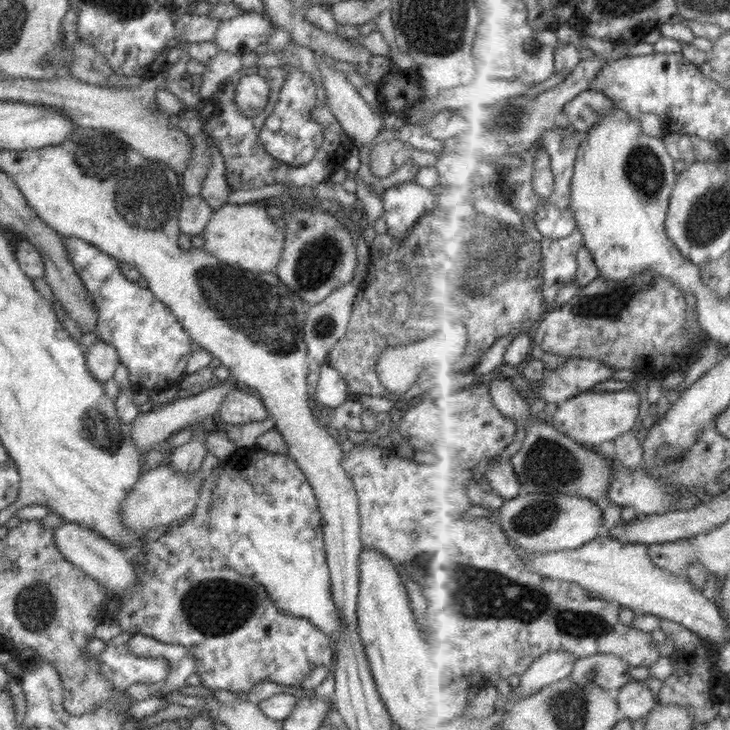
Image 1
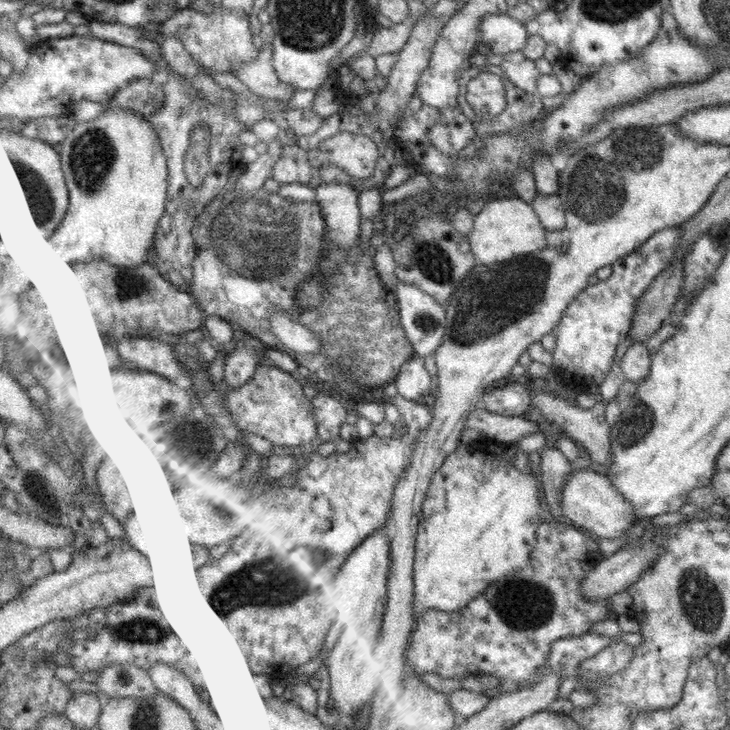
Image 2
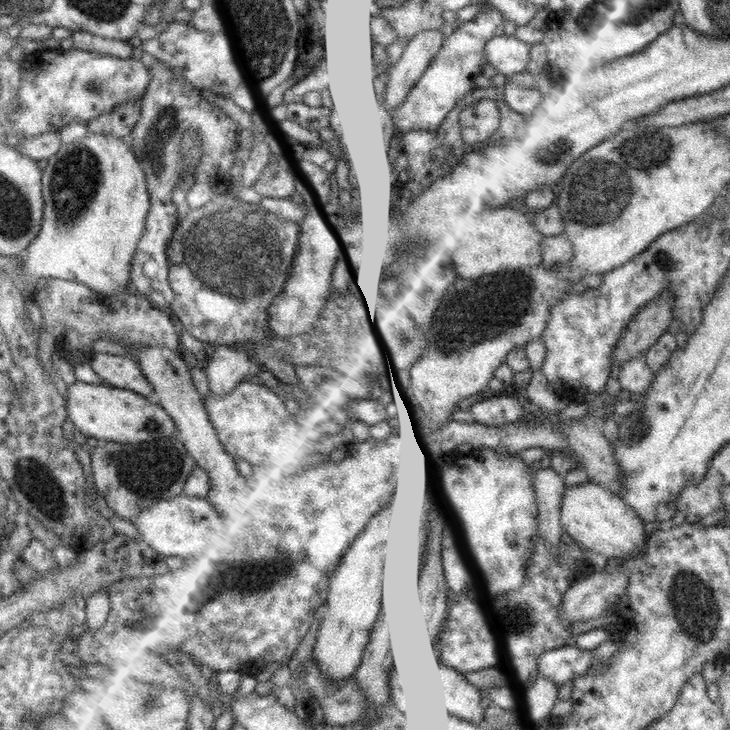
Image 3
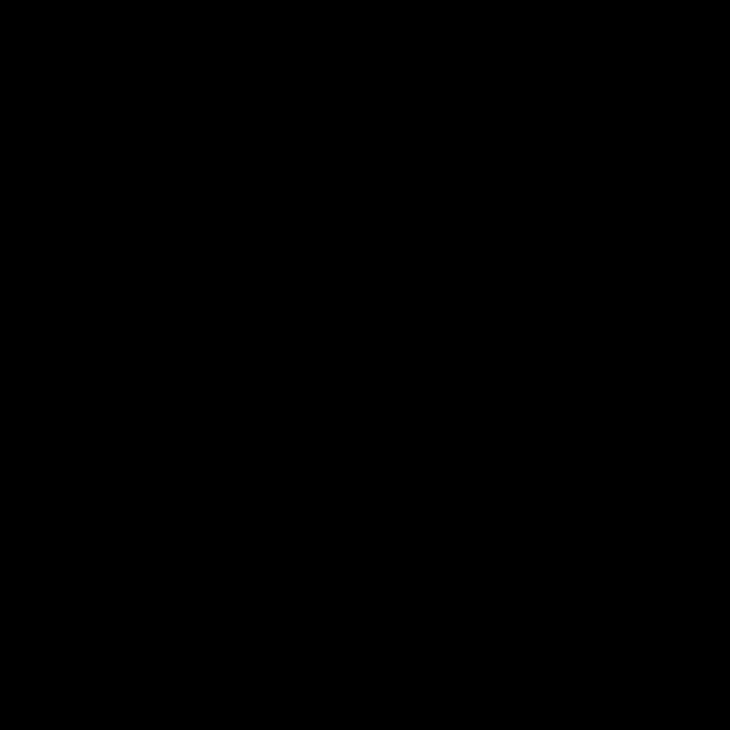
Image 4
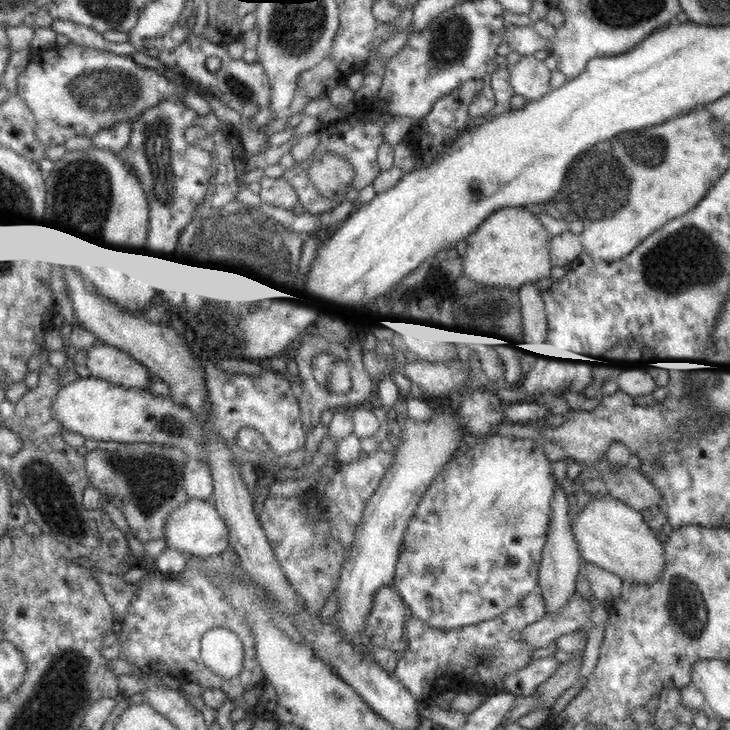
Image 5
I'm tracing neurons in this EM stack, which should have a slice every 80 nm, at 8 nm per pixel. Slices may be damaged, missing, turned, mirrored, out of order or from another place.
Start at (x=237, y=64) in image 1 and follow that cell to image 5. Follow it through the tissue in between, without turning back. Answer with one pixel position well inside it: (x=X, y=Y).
(x=530, y=78)

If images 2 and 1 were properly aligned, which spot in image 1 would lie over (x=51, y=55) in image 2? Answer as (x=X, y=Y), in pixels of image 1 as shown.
(x=681, y=72)

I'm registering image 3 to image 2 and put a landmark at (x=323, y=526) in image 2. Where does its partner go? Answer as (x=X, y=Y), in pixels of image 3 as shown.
(x=315, y=529)

